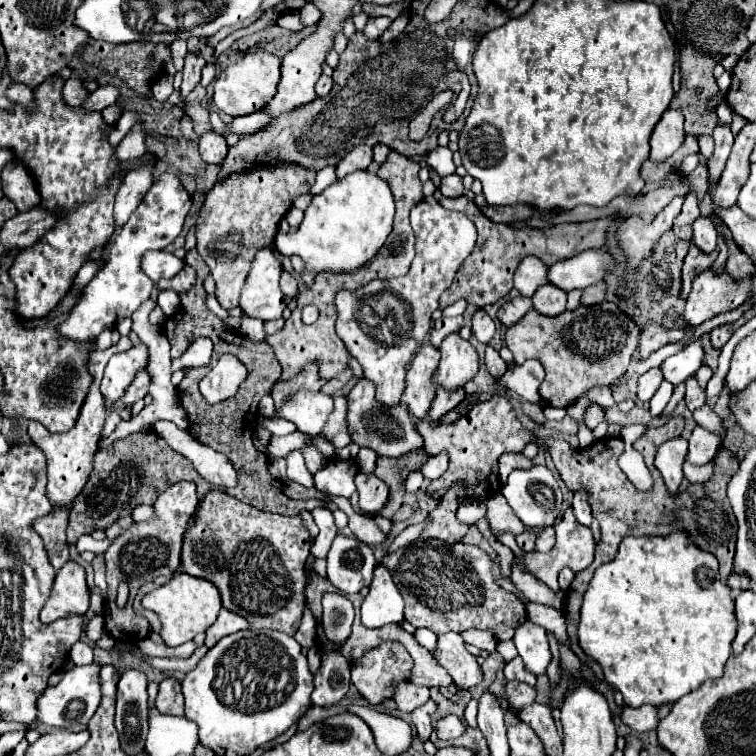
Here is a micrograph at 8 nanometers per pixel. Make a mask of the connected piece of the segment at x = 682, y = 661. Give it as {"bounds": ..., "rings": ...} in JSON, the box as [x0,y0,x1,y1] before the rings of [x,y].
{"bounds":[578,531,738,707],"rings":[[[674,531],[674,535],[650,539],[628,535],[622,539],[614,561],[596,569],[580,607],[578,643],[602,667],[604,681],[622,693],[626,705],[660,707],[676,703],[704,681],[722,677],[738,629],[732,589],[726,583],[712,583],[710,589],[702,589],[696,581],[698,567],[718,569],[718,561],[698,551],[684,531]]]}

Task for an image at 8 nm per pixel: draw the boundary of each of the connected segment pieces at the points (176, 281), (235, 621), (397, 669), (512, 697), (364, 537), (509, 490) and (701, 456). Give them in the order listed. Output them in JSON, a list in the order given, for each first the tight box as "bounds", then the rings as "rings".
[{"bounds":[158,265,196,293],"rings":[[[184,265],[182,271],[172,279],[160,279],[158,289],[172,289],[176,293],[184,293],[194,285],[194,279],[196,279],[196,271],[190,265]]]},{"bounds":[204,609,248,647],"rings":[[[222,609],[222,611],[218,613],[216,623],[208,627],[204,645],[206,645],[206,647],[214,647],[214,643],[218,643],[222,637],[226,637],[226,635],[230,635],[230,633],[236,633],[236,631],[242,631],[242,629],[248,629],[246,619],[242,619],[240,615],[234,615],[232,611],[224,611],[224,609]]]},{"bounds":[352,641,412,705],"rings":[[[384,641],[380,647],[376,647],[374,651],[368,651],[362,655],[360,661],[356,661],[352,665],[352,685],[372,703],[372,705],[380,705],[386,699],[394,697],[394,685],[398,685],[400,681],[408,681],[410,679],[410,671],[412,671],[412,657],[410,653],[404,649],[402,643],[398,641]]]},{"bounds":[506,681,536,707],"rings":[[[508,681],[506,695],[508,695],[506,699],[510,703],[514,703],[514,707],[524,707],[526,703],[534,703],[536,689],[530,687],[528,683],[522,683],[522,681]]]},{"bounds":[330,497,388,545],"rings":[[[330,497],[330,499],[338,505],[340,511],[344,511],[348,515],[348,527],[354,533],[356,539],[364,541],[366,545],[380,545],[380,543],[384,543],[388,539],[388,535],[378,529],[378,525],[374,523],[374,519],[356,513],[350,507],[350,501],[348,499],[334,499],[334,497]]]},{"bounds":[502,465,562,529],"rings":[[[534,465],[532,469],[512,471],[508,483],[502,487],[502,495],[528,529],[542,529],[554,525],[562,509],[562,491],[546,465]]]},{"bounds":[686,427,722,465],"rings":[[[696,427],[690,437],[690,449],[686,461],[694,465],[706,465],[714,459],[718,447],[722,443],[722,437],[718,433],[710,433],[704,427]]]}]

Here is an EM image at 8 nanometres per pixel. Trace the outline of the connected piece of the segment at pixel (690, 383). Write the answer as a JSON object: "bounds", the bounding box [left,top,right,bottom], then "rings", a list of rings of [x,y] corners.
{"bounds":[684,377,706,411],"rings":[[[690,377],[686,381],[686,397],[684,397],[684,401],[686,401],[686,407],[690,411],[696,411],[706,401],[706,393],[704,393],[704,389],[698,389],[698,383],[696,383],[694,377]]]}

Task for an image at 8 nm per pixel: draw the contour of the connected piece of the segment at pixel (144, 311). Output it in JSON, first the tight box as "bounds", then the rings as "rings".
{"bounds":[100,299,188,449],"rings":[[[151,299],[145,301],[131,316],[132,319],[132,331],[134,331],[139,337],[140,341],[148,347],[149,359],[148,365],[145,371],[151,376],[150,381],[150,395],[154,397],[152,405],[147,405],[142,409],[140,415],[134,416],[129,421],[122,420],[112,434],[104,439],[104,443],[100,445],[102,449],[112,445],[114,441],[125,438],[126,436],[136,433],[139,430],[147,426],[152,426],[156,421],[168,420],[172,423],[176,423],[180,429],[186,429],[188,427],[188,417],[186,417],[186,411],[182,409],[180,405],[180,399],[178,399],[178,393],[176,393],[176,387],[171,383],[171,356],[170,356],[170,343],[166,339],[165,333],[160,327],[152,325],[148,320],[150,311],[157,305],[157,301]]]}

